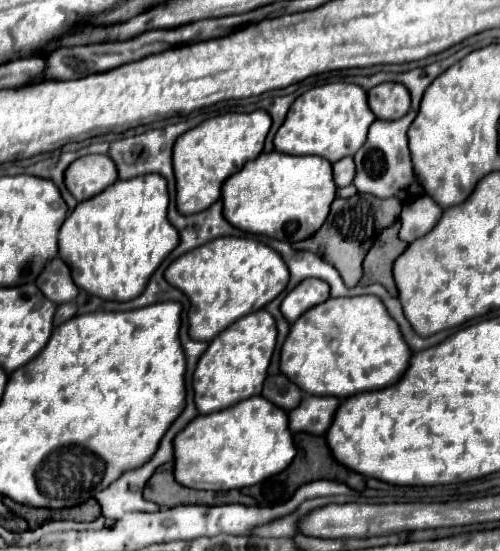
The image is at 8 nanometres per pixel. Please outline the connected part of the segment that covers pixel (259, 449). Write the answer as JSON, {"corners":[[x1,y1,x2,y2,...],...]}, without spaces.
{"corners":[[264,396,240,400,224,412,196,416,174,440,174,478,194,490,232,490,254,486,280,474,296,456,288,416]]}

